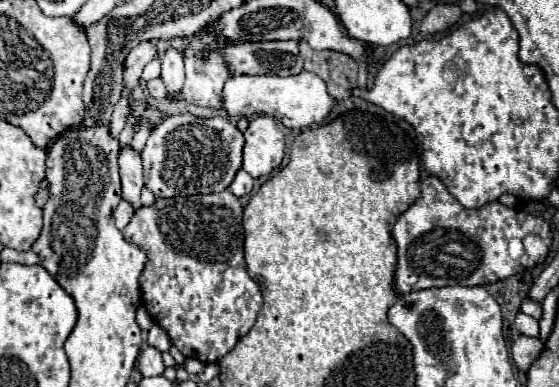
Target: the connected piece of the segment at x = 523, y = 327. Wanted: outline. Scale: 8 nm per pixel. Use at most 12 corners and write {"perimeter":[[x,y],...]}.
{"perimeter":[[518,313],[514,323],[526,337],[538,337],[538,321]]}

